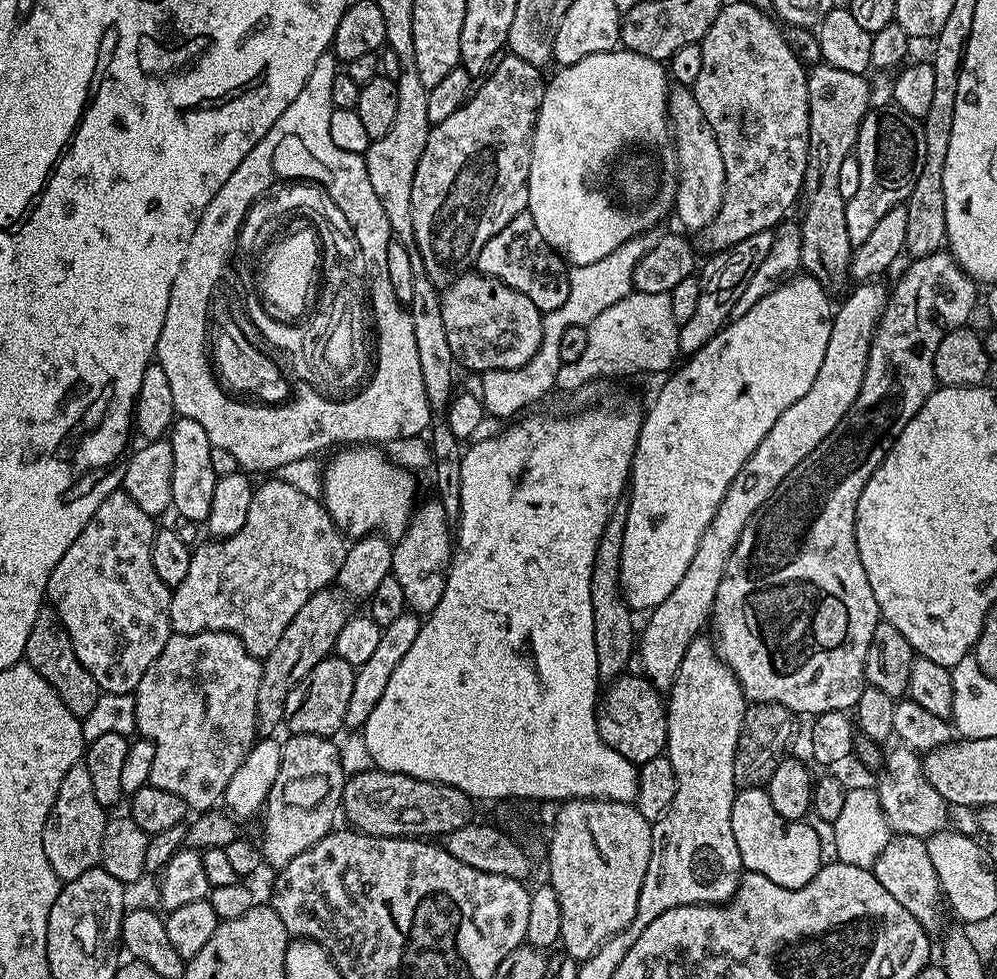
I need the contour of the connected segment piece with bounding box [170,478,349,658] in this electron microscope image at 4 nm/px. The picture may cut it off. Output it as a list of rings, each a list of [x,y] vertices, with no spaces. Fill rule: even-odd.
[[[268,478],[265,480],[268,481],[261,488],[259,485],[252,493],[250,514],[246,514],[246,526],[242,526],[242,530],[238,530],[233,536],[223,537],[222,543],[208,542],[212,544],[204,544],[205,542],[200,542],[191,549],[190,570],[187,572],[186,578],[182,578],[180,585],[172,589],[170,622],[172,623],[173,633],[198,634],[199,632],[229,632],[240,639],[242,646],[246,646],[246,650],[250,650],[252,656],[265,658],[278,645],[279,638],[285,633],[286,628],[290,625],[291,619],[294,618],[298,610],[301,610],[302,606],[305,606],[307,600],[315,592],[327,589],[335,581],[338,570],[342,570],[342,562],[346,558],[349,545],[347,543],[344,544],[344,540],[346,541],[345,533],[337,528],[332,520],[331,514],[329,514],[328,509],[324,507],[323,503],[317,497],[304,494],[297,487],[292,486],[290,482],[286,482],[281,478]]]

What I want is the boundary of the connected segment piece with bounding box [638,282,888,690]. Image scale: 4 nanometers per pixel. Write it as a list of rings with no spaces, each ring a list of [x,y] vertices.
[[[870,282],[868,287],[853,287],[845,298],[841,308],[835,309],[830,330],[830,342],[826,342],[826,358],[822,358],[822,366],[814,377],[814,386],[794,402],[794,406],[786,406],[782,414],[778,414],[778,422],[770,426],[766,438],[758,442],[758,450],[746,458],[746,466],[738,470],[738,478],[730,482],[730,490],[722,498],[710,526],[706,526],[706,534],[702,534],[702,542],[698,542],[698,550],[694,550],[694,558],[690,558],[690,566],[686,569],[686,578],[674,586],[670,598],[658,607],[651,609],[649,618],[642,624],[638,636],[638,651],[642,654],[642,666],[645,678],[655,688],[668,690],[672,687],[678,674],[682,658],[686,655],[696,636],[705,631],[712,615],[714,598],[718,594],[718,582],[722,582],[722,574],[726,574],[726,562],[738,546],[738,538],[742,538],[742,530],[746,530],[746,522],[756,515],[759,508],[767,504],[770,494],[842,422],[844,415],[854,406],[854,398],[858,398],[858,390],[862,390],[862,378],[866,376],[864,366],[868,338],[871,336],[872,324],[876,319],[880,306],[887,304],[887,289],[880,282]]]

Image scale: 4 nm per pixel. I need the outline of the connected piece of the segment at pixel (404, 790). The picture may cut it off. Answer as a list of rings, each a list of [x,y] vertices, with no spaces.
[[[375,766],[369,772],[356,772],[344,781],[344,793],[340,796],[342,816],[349,820],[351,827],[357,832],[365,832],[367,836],[399,836],[401,838],[443,838],[462,826],[473,823],[471,796],[454,786],[446,786],[438,782],[426,782],[418,778],[410,778],[406,774],[398,774]]]

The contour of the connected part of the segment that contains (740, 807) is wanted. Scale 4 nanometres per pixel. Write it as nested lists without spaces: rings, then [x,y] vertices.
[[[763,787],[741,788],[734,798],[734,806],[730,810],[730,830],[734,830],[734,842],[738,842],[738,854],[742,858],[745,869],[749,872],[766,874],[770,882],[778,882],[783,888],[801,888],[818,874],[822,863],[820,857],[820,836],[804,820],[787,820],[770,806],[770,798]]]

